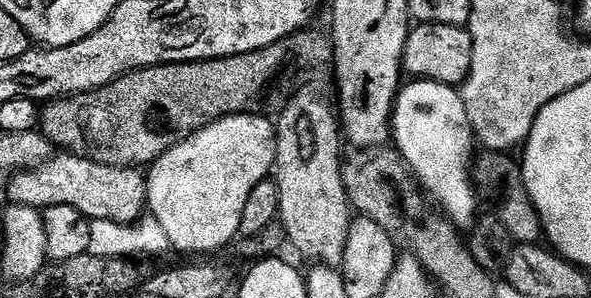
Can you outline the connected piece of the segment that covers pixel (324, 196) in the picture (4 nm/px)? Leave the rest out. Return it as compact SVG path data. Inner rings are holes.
M295 94L278 111L275 127L275 169L273 180L278 186L279 222L288 243L305 258L331 267L342 265L348 228L353 212L345 192L345 175L341 172L341 128L331 110L315 94Z

